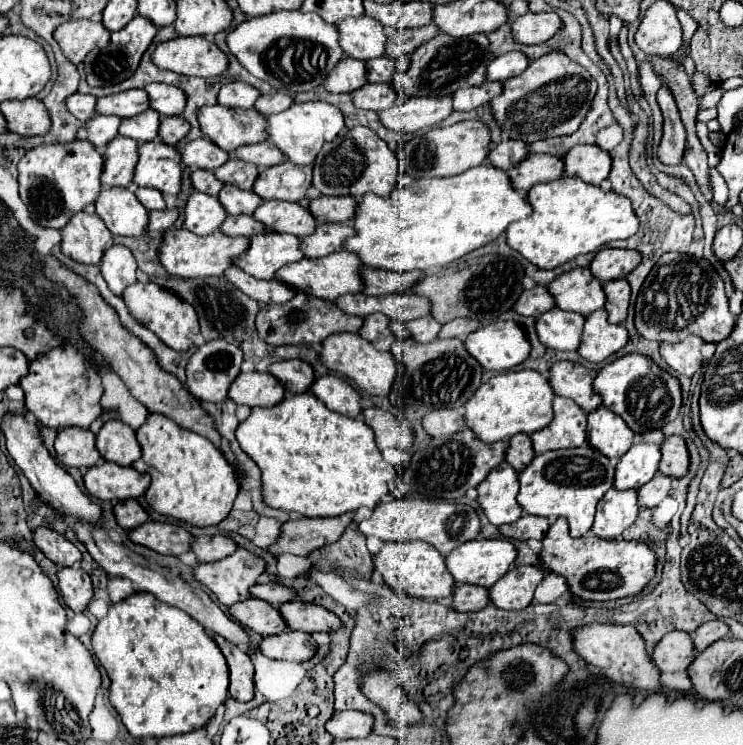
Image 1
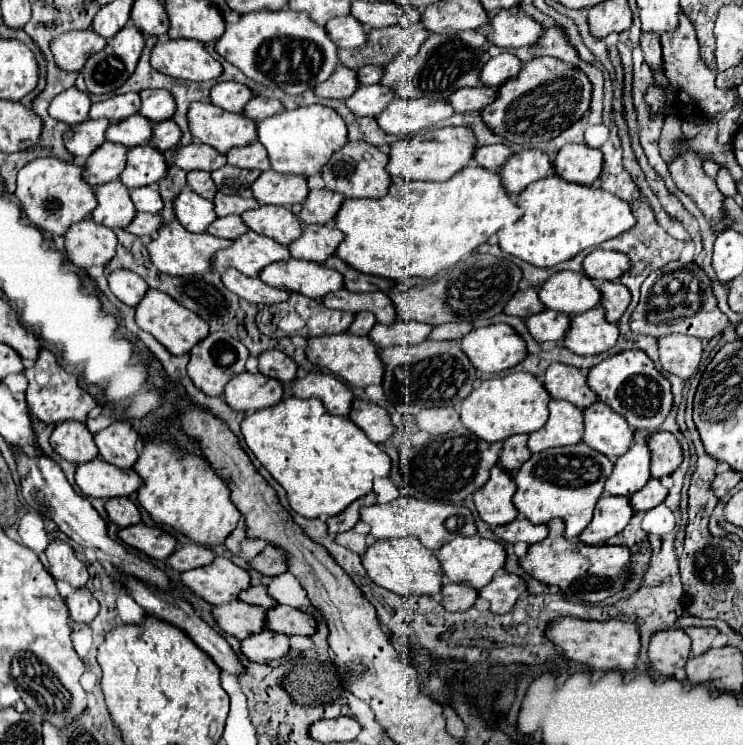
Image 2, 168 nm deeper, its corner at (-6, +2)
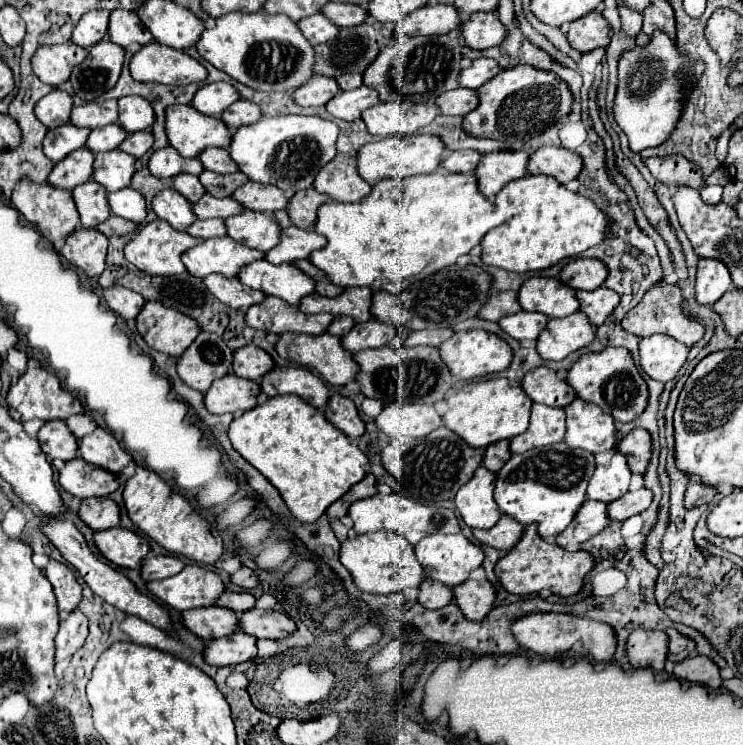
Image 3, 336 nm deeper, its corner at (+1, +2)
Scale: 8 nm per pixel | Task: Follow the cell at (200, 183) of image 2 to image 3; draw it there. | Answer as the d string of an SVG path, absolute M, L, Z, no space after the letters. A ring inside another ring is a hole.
M181 173L181 175L173 177L173 189L179 191L191 203L199 201L203 197L203 193L205 193L199 177L197 175L187 175L187 173Z

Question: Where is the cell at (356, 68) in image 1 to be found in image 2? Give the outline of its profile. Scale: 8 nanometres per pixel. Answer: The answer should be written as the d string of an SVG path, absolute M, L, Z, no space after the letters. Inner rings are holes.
M338 65L336 71L316 85L314 93L318 97L330 97L330 99L346 99L358 89L360 81L356 81L356 71L354 69L344 69L344 65Z

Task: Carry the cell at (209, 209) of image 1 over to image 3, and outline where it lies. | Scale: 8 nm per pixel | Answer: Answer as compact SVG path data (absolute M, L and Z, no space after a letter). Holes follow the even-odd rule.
M175 189L159 191L153 197L151 207L159 219L167 221L177 231L185 231L197 219L195 213L191 211L191 203Z

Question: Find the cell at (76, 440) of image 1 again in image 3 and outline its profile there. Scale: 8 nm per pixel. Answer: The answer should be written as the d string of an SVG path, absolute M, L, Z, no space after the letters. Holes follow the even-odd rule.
M47 421L37 433L37 441L41 451L51 459L71 461L77 457L77 439L67 429L65 421Z

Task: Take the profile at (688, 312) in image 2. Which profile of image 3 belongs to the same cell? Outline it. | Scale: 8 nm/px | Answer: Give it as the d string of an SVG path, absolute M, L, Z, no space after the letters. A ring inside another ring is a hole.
M657 283L653 289L649 289L645 293L645 297L639 301L639 305L635 305L621 319L621 327L627 333L635 335L635 337L649 337L649 335L661 333L661 335L669 335L669 337L681 341L683 345L691 347L693 343L697 343L703 337L705 329L703 329L701 323L697 323L697 321L693 321L693 319L689 319L689 317L685 317L681 313L681 309L679 309L681 307L681 301L683 301L683 295L681 295L679 285L667 285L667 287L663 287L661 283Z

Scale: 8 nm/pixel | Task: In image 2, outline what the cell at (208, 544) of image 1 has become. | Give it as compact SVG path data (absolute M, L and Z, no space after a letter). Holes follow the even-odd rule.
M184 545L178 547L170 557L168 557L168 565L176 571L188 571L188 569L196 569L196 567L204 567L210 565L216 559L216 555L206 547L206 545Z

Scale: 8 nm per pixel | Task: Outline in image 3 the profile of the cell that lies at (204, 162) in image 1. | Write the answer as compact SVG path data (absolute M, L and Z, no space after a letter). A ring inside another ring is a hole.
M163 147L159 151L153 151L149 161L147 161L147 169L157 179L169 179L169 177L175 177L179 173L199 175L203 171L201 161L197 157L185 159L173 147Z

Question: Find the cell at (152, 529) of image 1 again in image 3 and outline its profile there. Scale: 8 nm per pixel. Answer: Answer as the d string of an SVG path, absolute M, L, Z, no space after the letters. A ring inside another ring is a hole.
M121 527L93 533L93 541L107 561L125 569L139 569L141 559L149 553L149 545L143 537Z

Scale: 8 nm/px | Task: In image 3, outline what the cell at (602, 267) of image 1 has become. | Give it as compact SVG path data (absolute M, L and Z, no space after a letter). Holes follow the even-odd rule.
M575 259L567 263L559 273L559 281L573 287L575 291L593 291L605 281L605 277L605 265L597 259Z

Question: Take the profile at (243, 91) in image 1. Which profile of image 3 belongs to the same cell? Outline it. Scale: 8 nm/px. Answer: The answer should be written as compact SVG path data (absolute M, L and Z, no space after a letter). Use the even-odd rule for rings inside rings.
M209 83L205 87L201 87L191 105L203 113L203 115L209 115L209 117L221 117L221 113L239 99L239 93L233 85L229 83Z

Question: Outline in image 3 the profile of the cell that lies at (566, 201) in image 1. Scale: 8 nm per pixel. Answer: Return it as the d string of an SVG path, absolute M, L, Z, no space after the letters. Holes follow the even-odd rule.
M527 175L509 181L509 185L497 193L495 201L489 203L505 207L509 217L481 239L481 261L505 271L527 273L553 267L561 259L575 257L599 245L609 229L607 215L593 201L567 191L563 185L557 185L553 177L545 175Z

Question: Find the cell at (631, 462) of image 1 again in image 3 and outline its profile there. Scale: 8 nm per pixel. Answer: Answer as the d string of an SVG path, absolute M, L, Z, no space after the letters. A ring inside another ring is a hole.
M615 453L607 465L597 465L587 487L587 499L611 503L627 493L629 479L631 471L625 457Z

